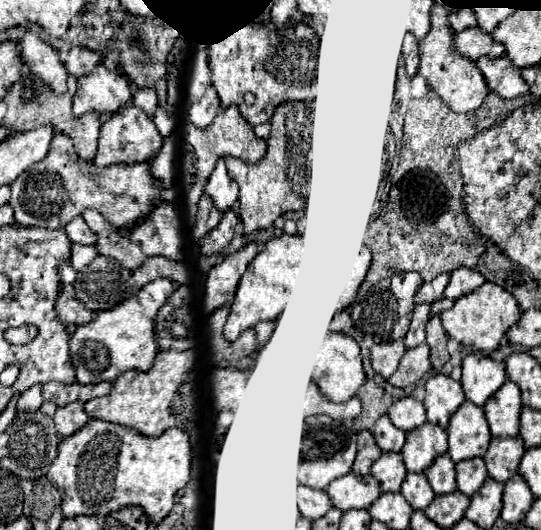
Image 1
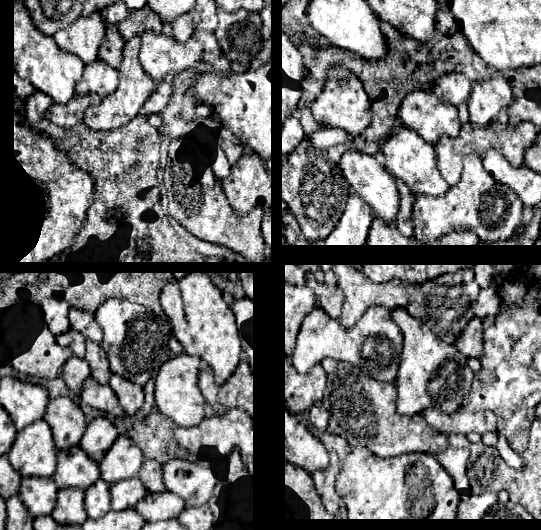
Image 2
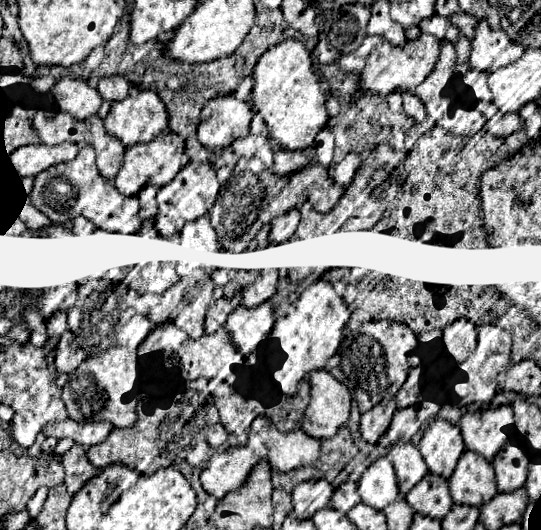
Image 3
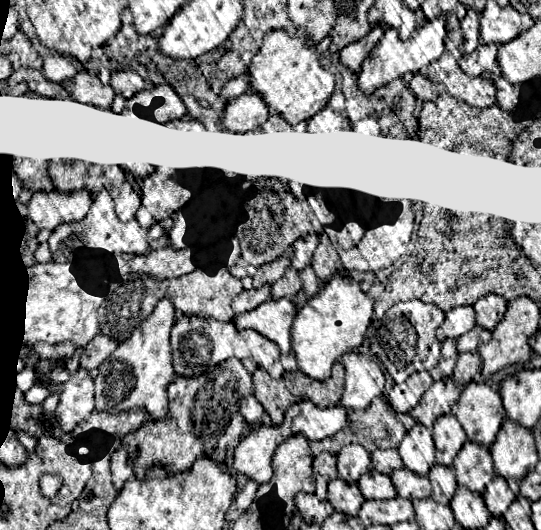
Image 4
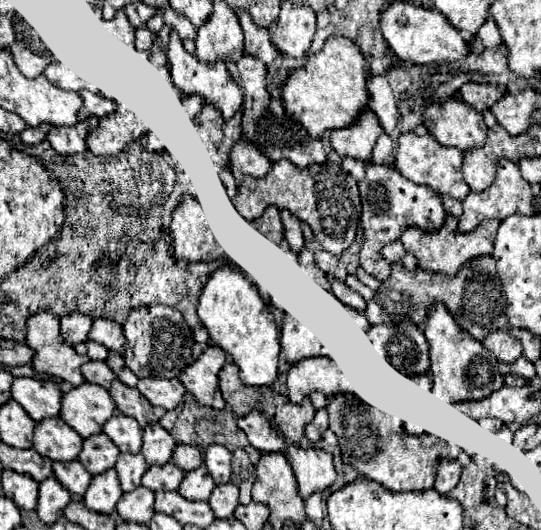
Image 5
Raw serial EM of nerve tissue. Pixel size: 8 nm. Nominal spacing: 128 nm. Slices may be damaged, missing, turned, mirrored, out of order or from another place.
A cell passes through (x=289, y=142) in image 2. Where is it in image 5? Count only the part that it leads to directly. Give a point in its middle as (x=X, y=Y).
(x=245, y=160)

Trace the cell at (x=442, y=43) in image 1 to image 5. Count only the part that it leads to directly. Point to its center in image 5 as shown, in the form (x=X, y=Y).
(x=128, y=123)

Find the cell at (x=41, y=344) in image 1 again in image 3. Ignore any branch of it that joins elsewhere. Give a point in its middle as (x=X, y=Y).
(x=24, y=375)

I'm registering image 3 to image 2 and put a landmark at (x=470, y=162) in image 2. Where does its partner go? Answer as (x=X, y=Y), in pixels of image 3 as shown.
(x=94, y=141)

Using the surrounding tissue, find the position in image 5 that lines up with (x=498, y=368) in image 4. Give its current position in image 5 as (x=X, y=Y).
(x=64, y=373)

